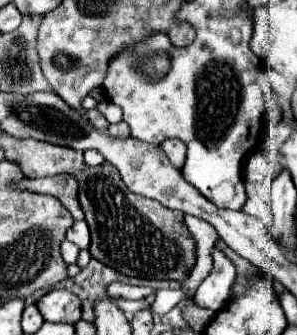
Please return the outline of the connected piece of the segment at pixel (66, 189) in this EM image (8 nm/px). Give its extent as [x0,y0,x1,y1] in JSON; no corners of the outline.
[18,176,84,220]

